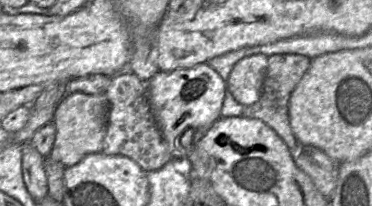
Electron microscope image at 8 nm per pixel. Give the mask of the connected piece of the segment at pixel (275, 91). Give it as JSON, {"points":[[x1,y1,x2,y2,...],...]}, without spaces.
{"points":[[274,54,268,56,268,65,260,98,252,105,243,106,243,117,259,119,267,124,289,149,293,149,298,143,289,123,289,99,291,93,310,67,310,64,311,59,300,54]]}

